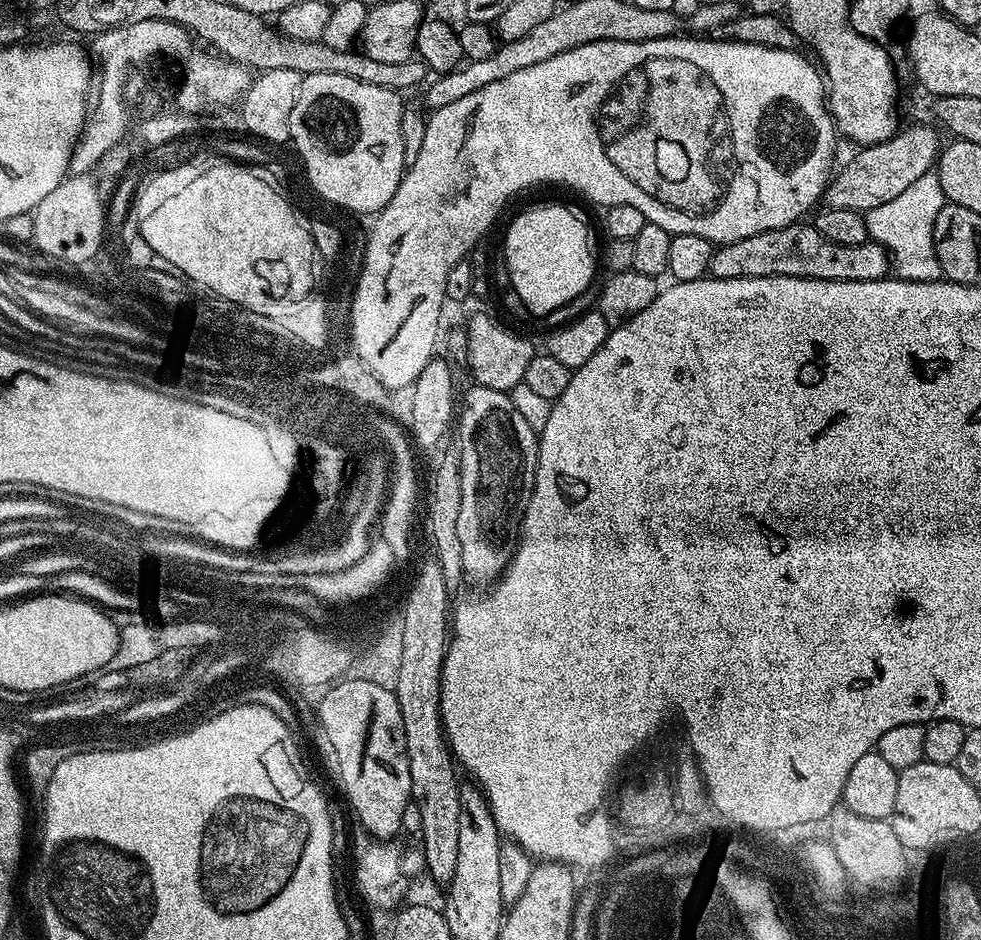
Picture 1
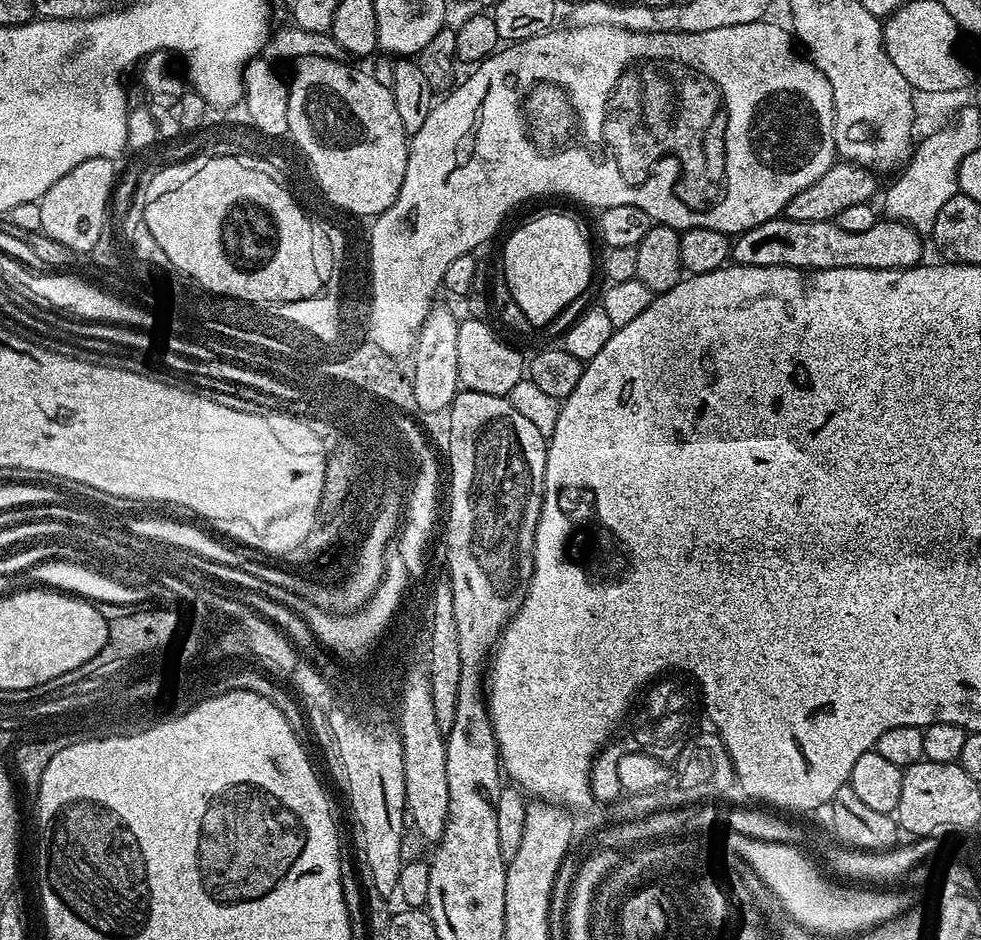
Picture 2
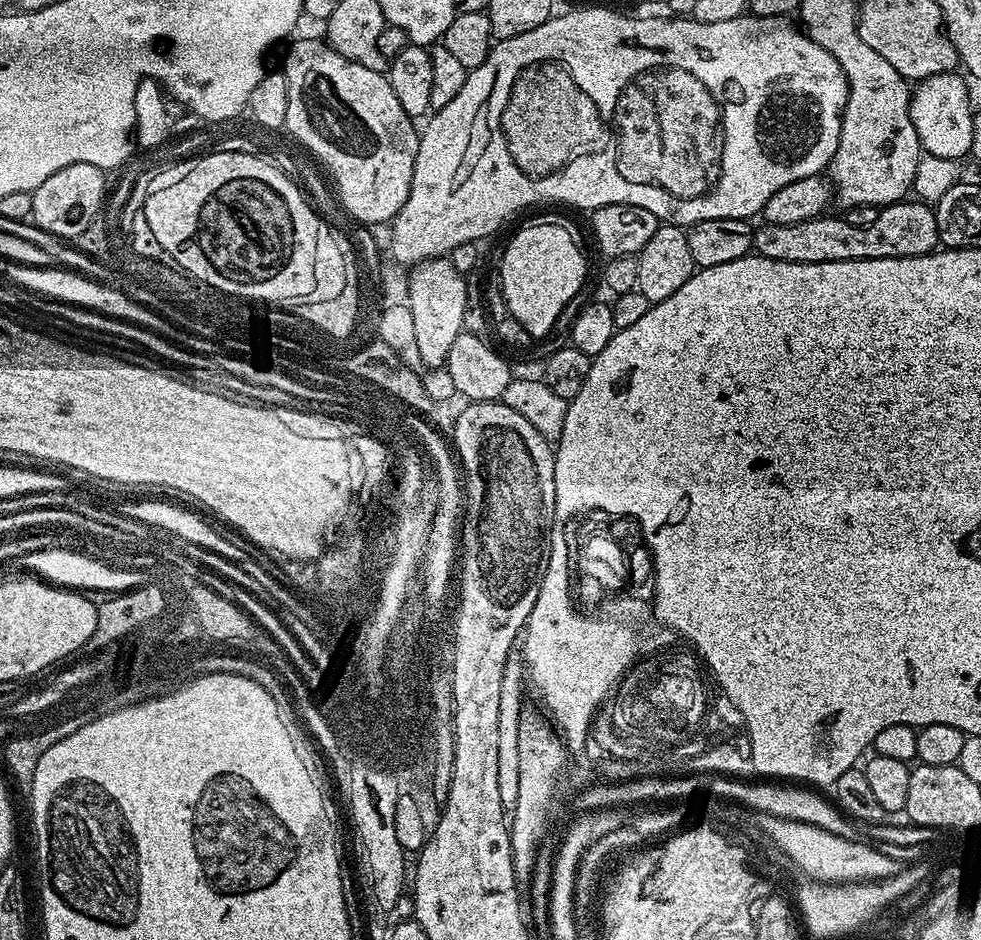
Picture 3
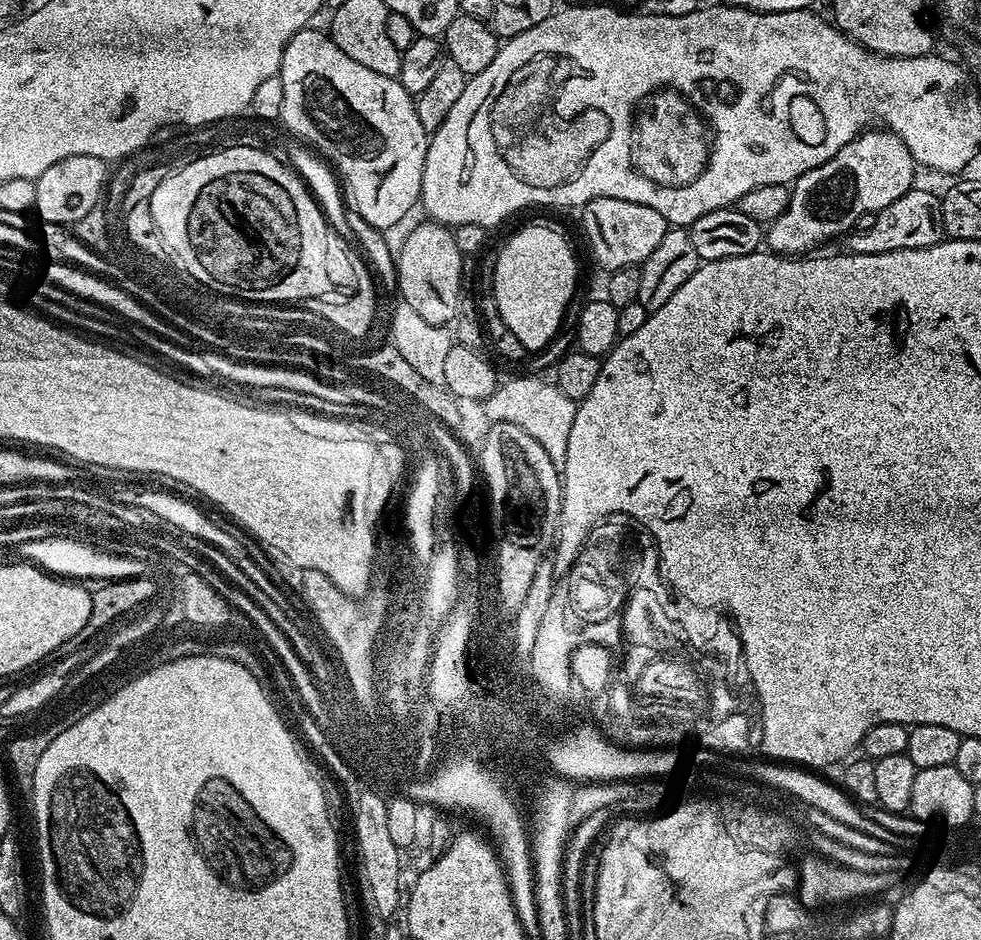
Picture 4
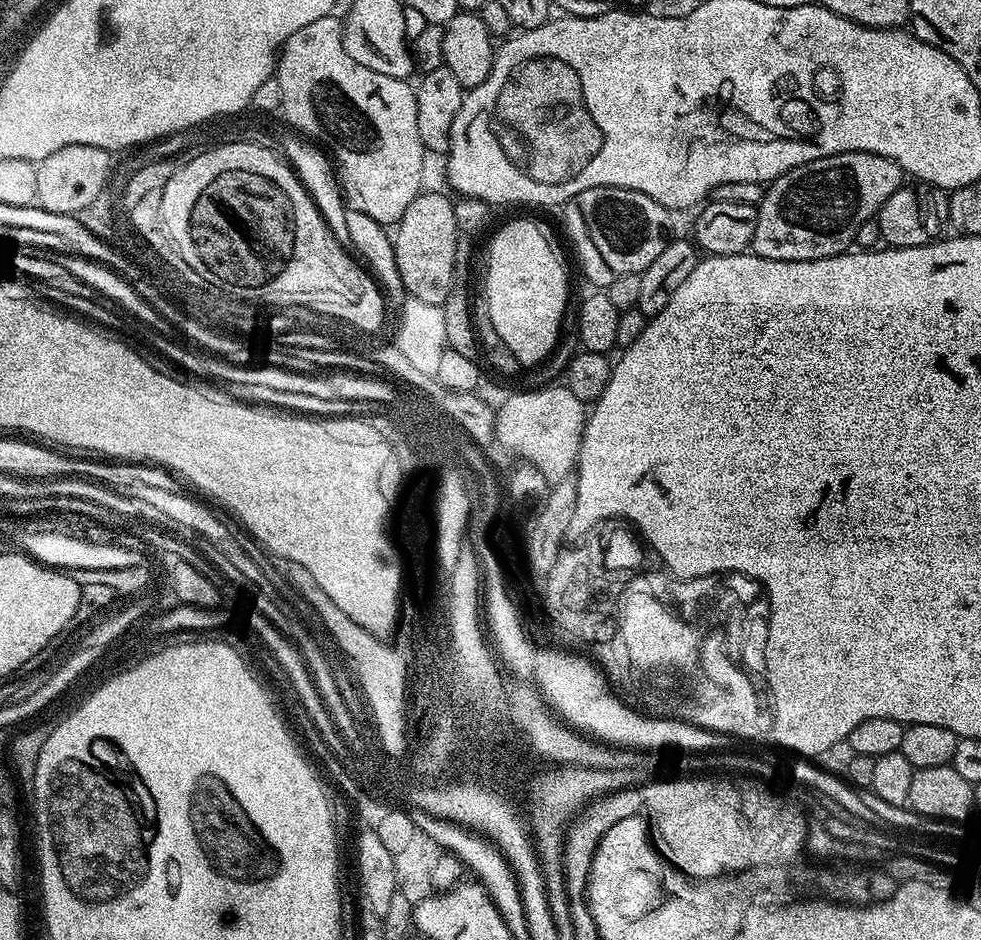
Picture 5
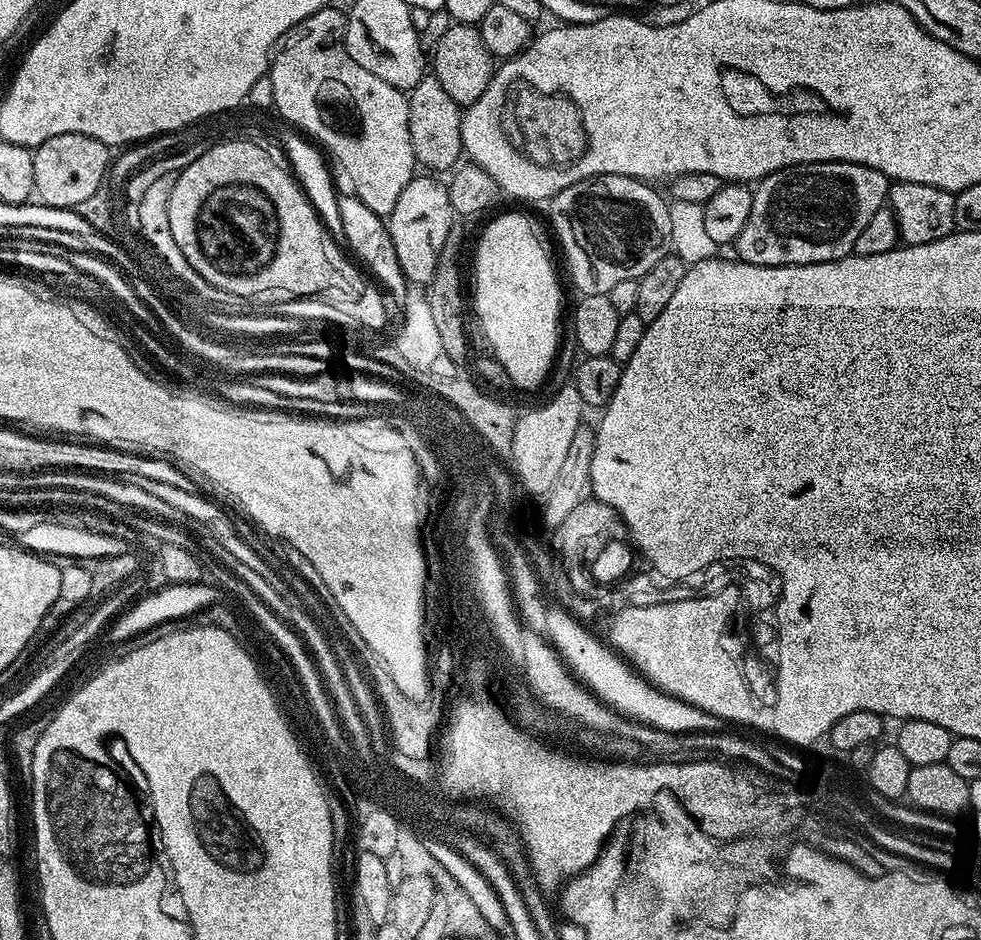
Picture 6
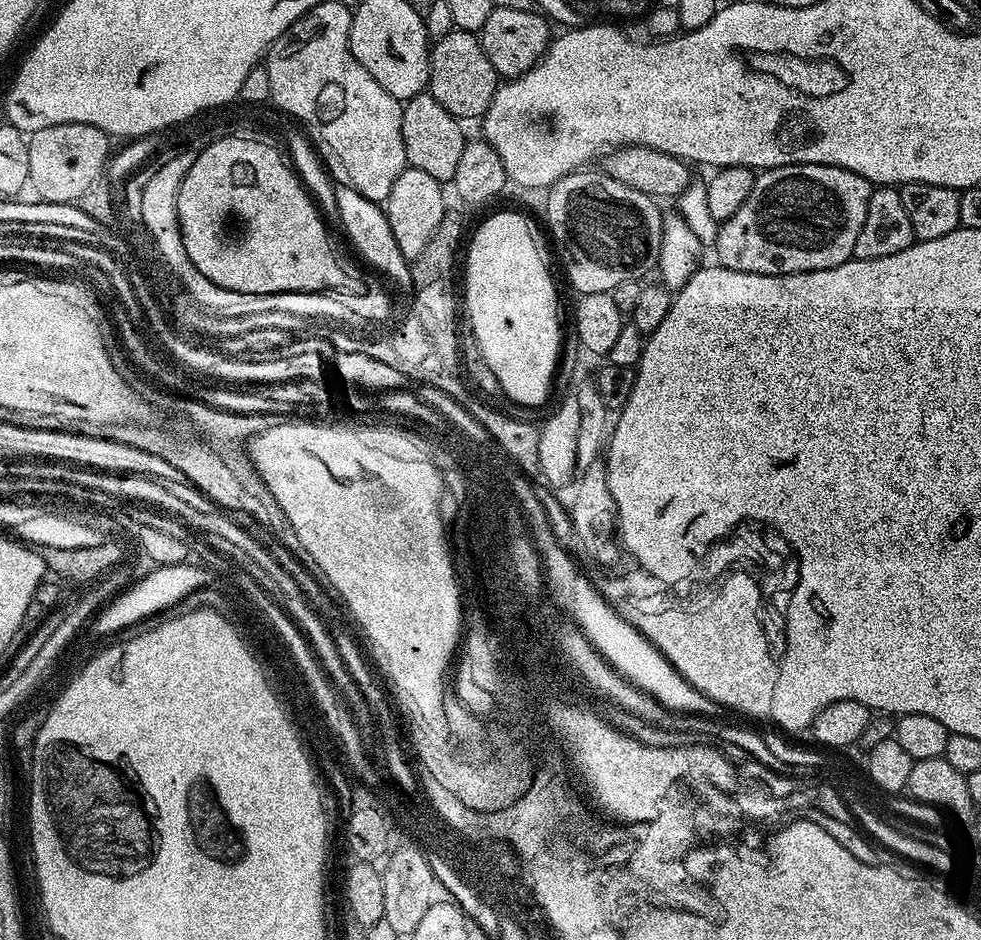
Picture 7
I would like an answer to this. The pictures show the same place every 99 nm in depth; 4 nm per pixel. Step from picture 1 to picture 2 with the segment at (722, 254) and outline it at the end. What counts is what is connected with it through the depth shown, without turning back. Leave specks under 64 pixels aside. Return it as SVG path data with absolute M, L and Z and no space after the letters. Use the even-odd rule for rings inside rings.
M777 218L739 233L732 240L731 259L742 266L786 266L814 270L915 268L925 259L925 237L910 225L889 218L877 219L870 230L847 231L833 221L794 222Z

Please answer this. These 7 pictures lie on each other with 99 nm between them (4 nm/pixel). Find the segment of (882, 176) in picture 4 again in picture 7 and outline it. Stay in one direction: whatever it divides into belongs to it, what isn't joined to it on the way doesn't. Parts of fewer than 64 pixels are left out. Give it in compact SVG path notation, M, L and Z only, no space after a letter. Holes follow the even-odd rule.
M783 164L780 168L770 168L761 171L754 182L754 190L750 190L750 198L742 202L739 210L734 210L730 218L723 221L717 230L717 238L714 252L718 259L719 267L738 270L746 274L770 274L781 276L782 274L798 274L810 270L830 270L834 266L842 266L842 262L853 259L854 244L861 233L863 222L867 216L867 202L871 198L874 186L866 178L862 178L856 172L842 170L838 166L826 166L825 164Z

